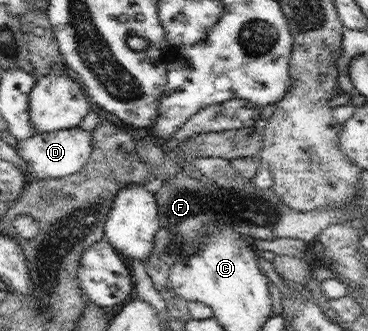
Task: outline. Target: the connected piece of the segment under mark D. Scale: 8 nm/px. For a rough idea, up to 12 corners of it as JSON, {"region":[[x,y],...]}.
{"region":[[76,126],[17,142],[29,178],[87,164],[92,133]]}

